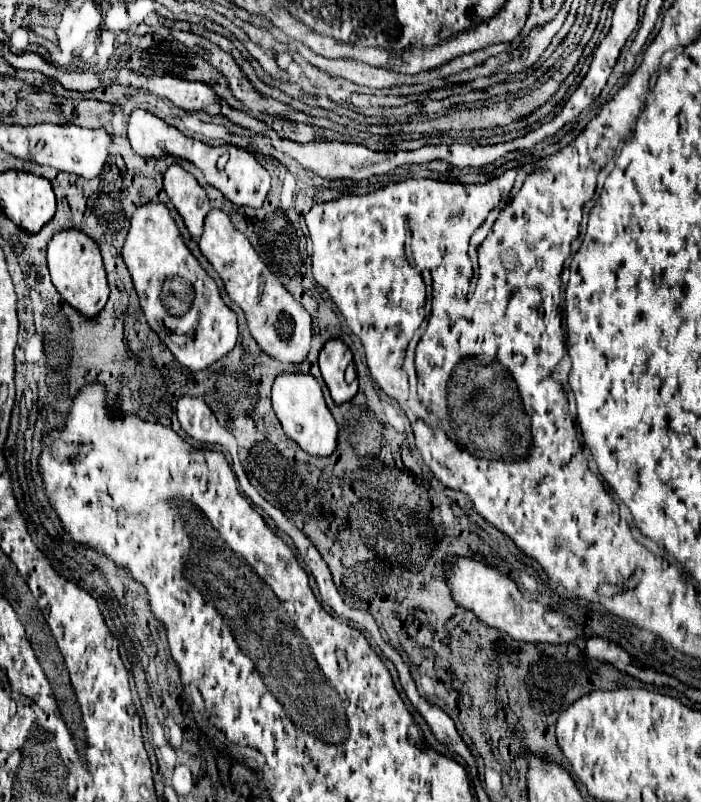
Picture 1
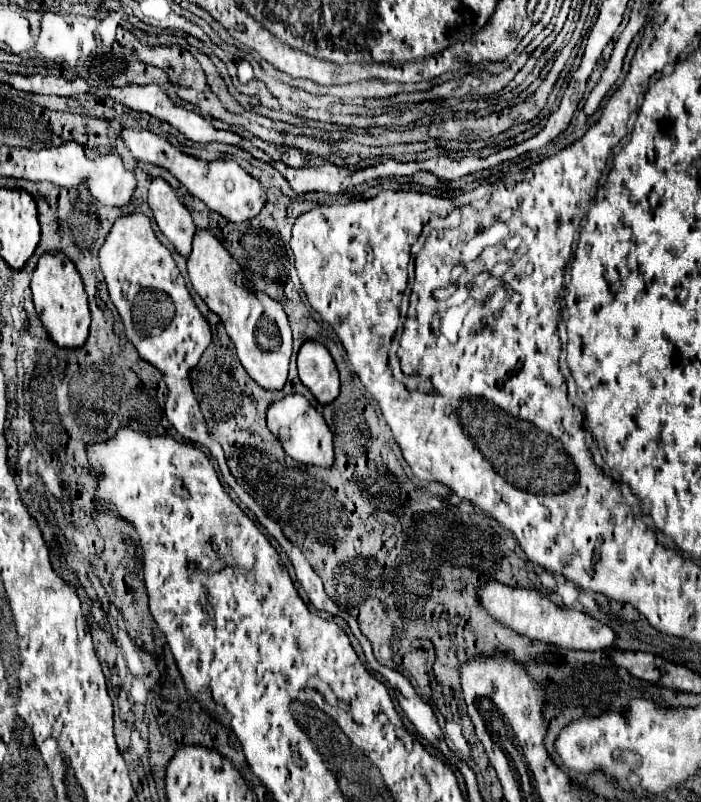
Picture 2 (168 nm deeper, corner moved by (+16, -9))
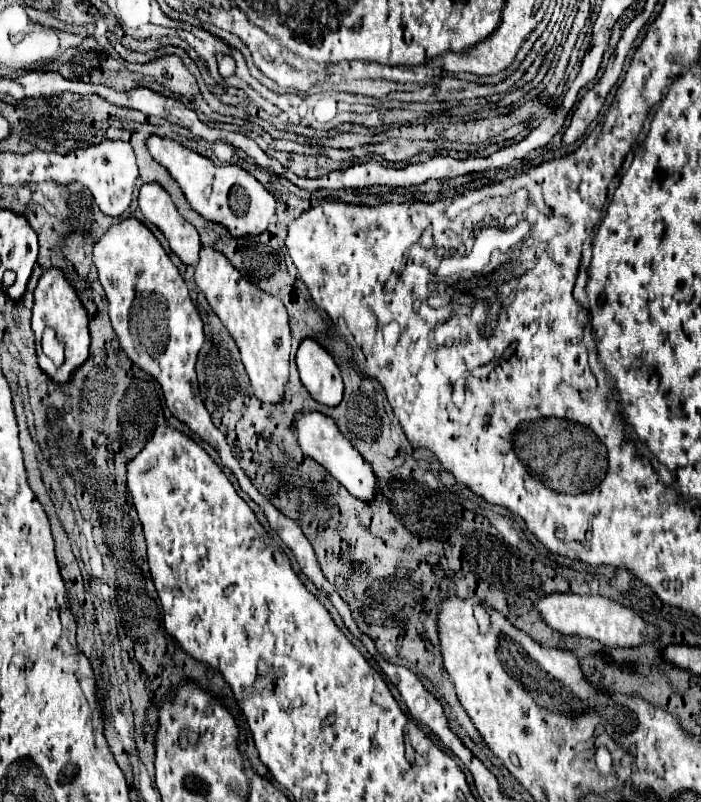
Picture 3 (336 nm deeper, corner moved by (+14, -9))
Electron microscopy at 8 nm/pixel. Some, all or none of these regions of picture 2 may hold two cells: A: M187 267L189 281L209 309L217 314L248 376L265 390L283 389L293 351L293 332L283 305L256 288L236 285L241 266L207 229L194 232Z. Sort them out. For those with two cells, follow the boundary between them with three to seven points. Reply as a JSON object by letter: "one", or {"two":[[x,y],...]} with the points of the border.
{"A":"one"}

